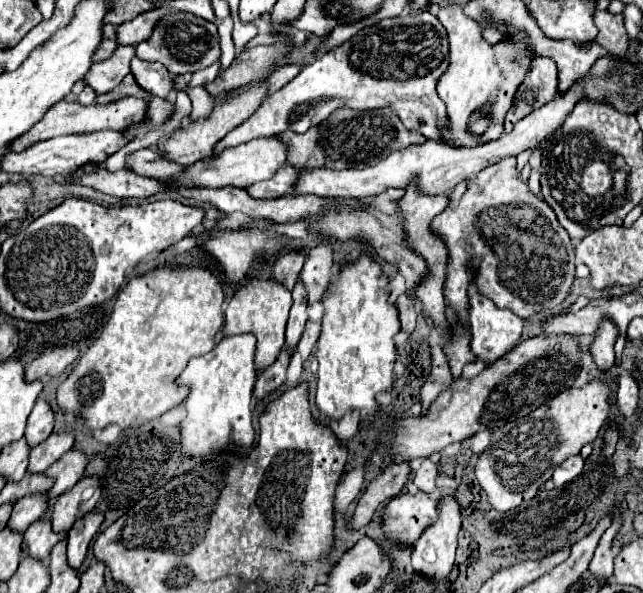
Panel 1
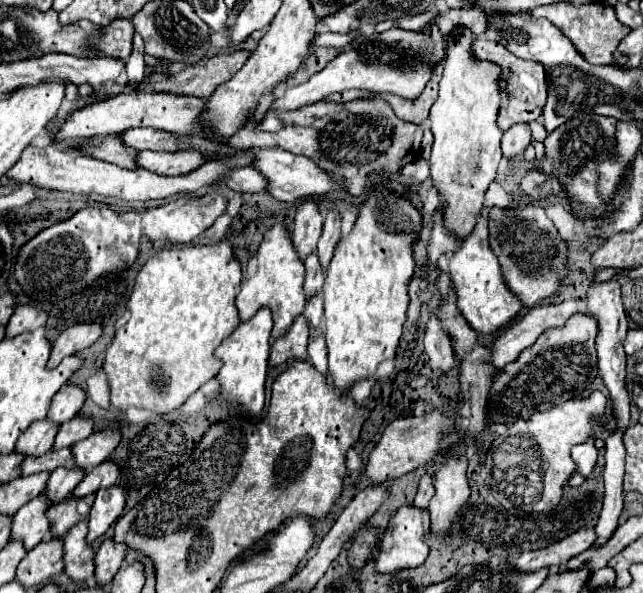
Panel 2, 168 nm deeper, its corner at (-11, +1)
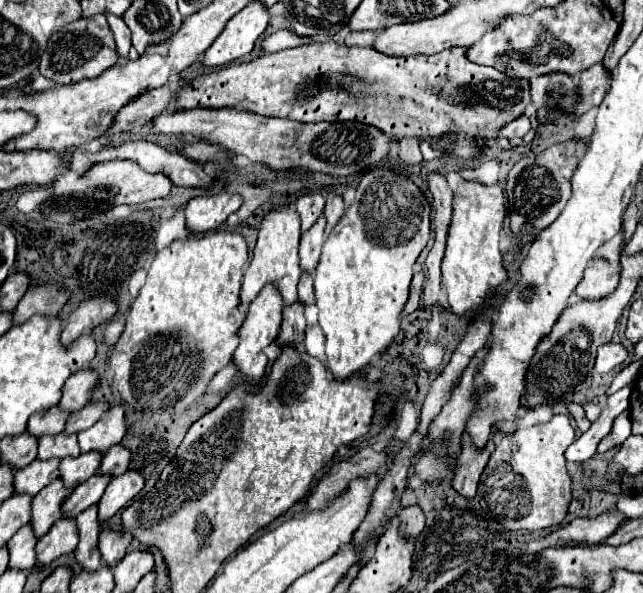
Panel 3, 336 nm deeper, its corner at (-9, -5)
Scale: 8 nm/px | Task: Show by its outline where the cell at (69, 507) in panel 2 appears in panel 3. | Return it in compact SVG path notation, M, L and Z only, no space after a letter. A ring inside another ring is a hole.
M93 475L91 479L75 487L75 491L63 503L63 517L75 517L87 507L99 503L109 481L111 481L111 475Z

